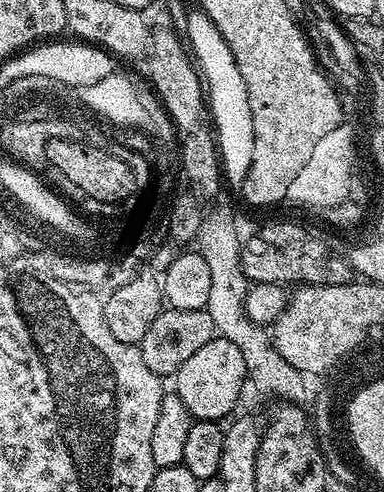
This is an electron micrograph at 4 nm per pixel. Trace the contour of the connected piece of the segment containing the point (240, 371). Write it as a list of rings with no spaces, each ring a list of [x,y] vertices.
[[[214,337],[207,347],[199,347],[183,367],[175,374],[175,391],[187,407],[190,418],[199,421],[220,422],[237,405],[241,397],[241,388],[247,385],[242,352],[227,338]]]

